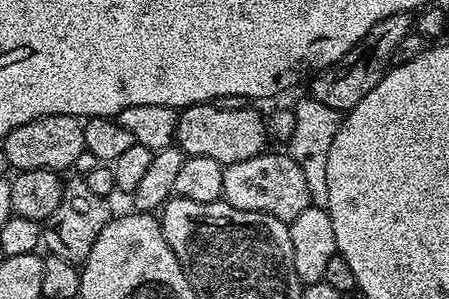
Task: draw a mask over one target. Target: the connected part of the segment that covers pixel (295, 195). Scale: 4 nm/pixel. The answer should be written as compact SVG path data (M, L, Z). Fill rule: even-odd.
M264 151L252 159L225 166L222 200L232 207L240 207L240 211L256 211L289 223L300 215L300 211L311 208L308 183L304 171L300 171L300 163L296 163L289 152L270 152Z

